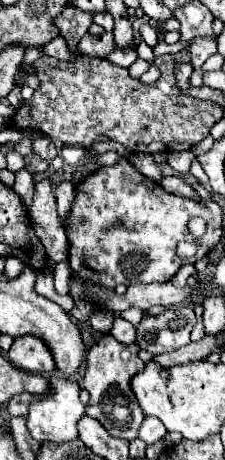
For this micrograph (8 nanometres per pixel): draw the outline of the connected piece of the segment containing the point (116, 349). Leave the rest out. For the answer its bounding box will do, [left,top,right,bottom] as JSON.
[81,334,145,440]

